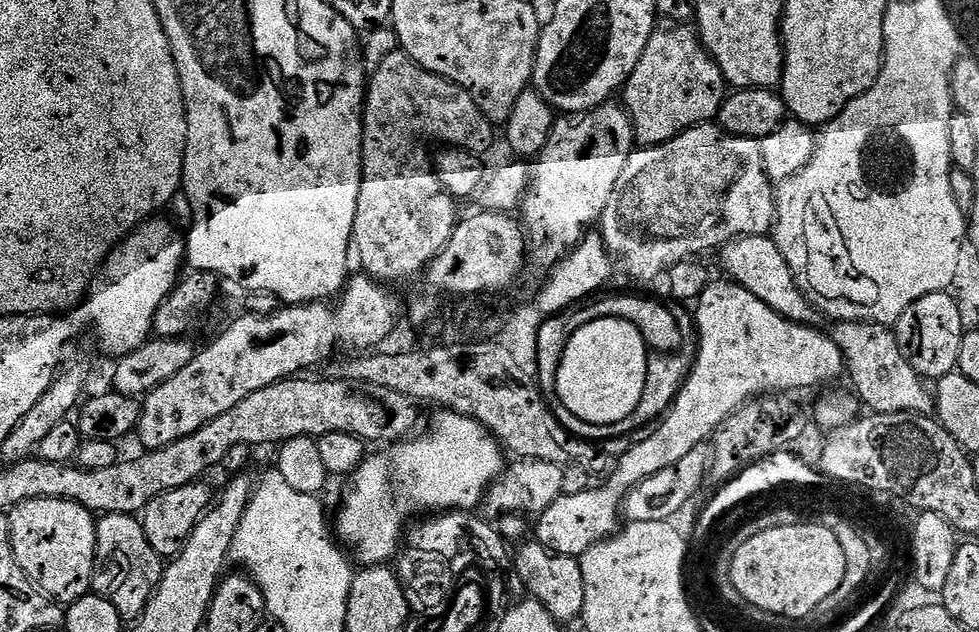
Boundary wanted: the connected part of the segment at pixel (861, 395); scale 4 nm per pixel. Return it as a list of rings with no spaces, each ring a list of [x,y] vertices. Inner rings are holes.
[[[838,320],[831,326],[831,338],[844,355],[847,379],[852,379],[851,391],[865,409],[886,414],[916,412],[919,416],[935,413],[936,401],[929,385],[917,374],[914,366],[906,362],[896,341],[896,333],[889,325],[876,324],[872,320]]]

